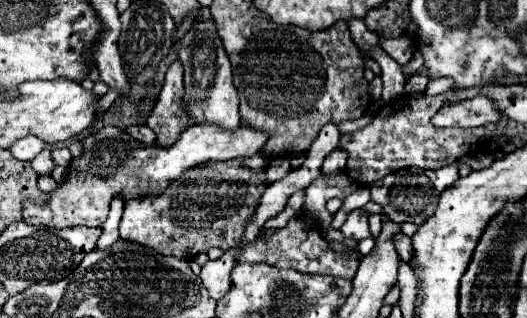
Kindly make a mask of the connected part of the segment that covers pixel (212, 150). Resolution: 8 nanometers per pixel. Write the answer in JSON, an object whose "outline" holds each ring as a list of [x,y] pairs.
{"outline":[[[108,125],[90,133],[82,139],[82,155],[74,157],[68,165],[66,181],[58,183],[58,189],[48,193],[44,203],[32,203],[30,199],[24,201],[22,215],[28,225],[42,225],[54,229],[68,229],[68,227],[102,227],[104,219],[110,211],[110,201],[114,197],[120,199],[140,199],[150,195],[160,195],[168,189],[182,173],[208,163],[208,161],[228,161],[244,155],[256,155],[260,147],[266,143],[266,133],[254,131],[248,125],[240,125],[236,131],[220,129],[218,125],[192,125],[184,129],[180,139],[170,147],[160,147],[158,143],[146,145],[134,139],[128,131]]]}

